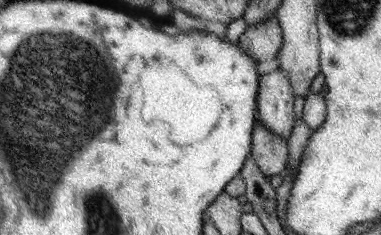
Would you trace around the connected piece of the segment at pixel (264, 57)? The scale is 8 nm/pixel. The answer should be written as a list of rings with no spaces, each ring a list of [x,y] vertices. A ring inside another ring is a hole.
[[[277,16],[247,27],[238,41],[240,46],[257,62],[261,74],[279,66],[278,55],[283,45],[281,26]]]

